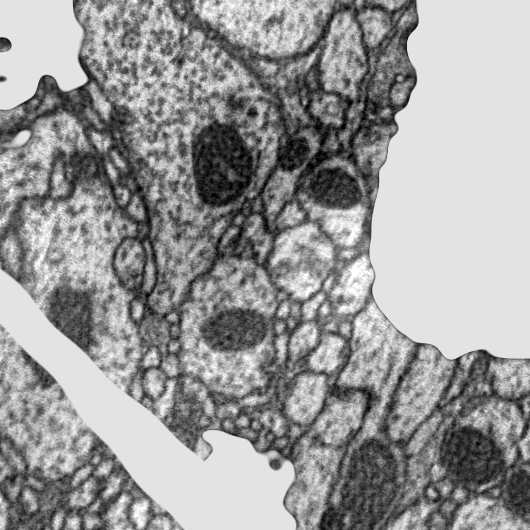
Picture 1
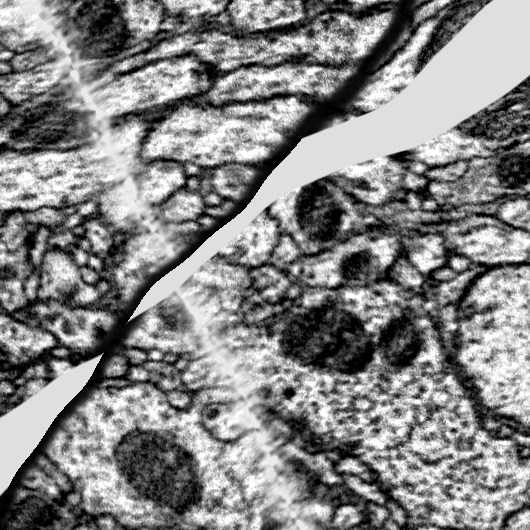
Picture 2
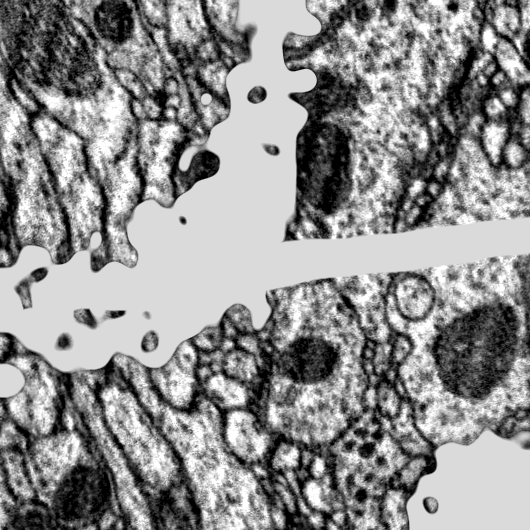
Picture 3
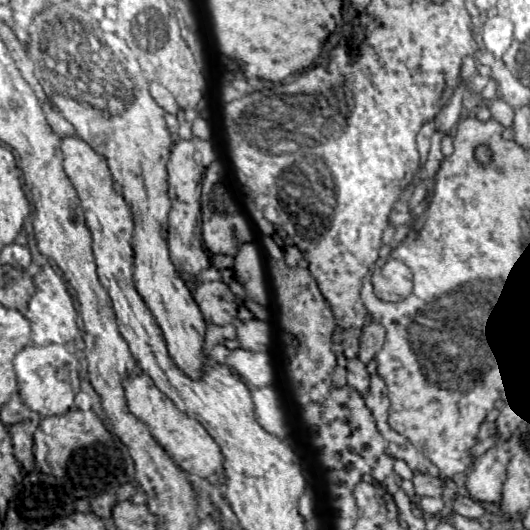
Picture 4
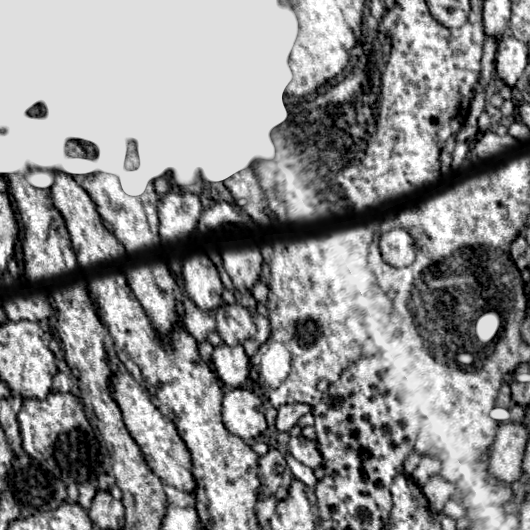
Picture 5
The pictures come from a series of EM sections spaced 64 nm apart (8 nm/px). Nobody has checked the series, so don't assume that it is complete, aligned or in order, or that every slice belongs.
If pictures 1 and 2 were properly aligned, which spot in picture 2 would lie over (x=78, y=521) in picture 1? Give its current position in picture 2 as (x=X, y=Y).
(x=12, y=379)

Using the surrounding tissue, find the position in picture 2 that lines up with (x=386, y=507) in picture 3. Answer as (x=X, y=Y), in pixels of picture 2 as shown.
(x=30, y=336)

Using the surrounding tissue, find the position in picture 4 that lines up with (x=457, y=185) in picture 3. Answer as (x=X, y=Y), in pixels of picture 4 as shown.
(x=442, y=202)

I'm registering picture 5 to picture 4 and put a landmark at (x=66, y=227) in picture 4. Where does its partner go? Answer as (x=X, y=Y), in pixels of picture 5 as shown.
(x=56, y=262)

